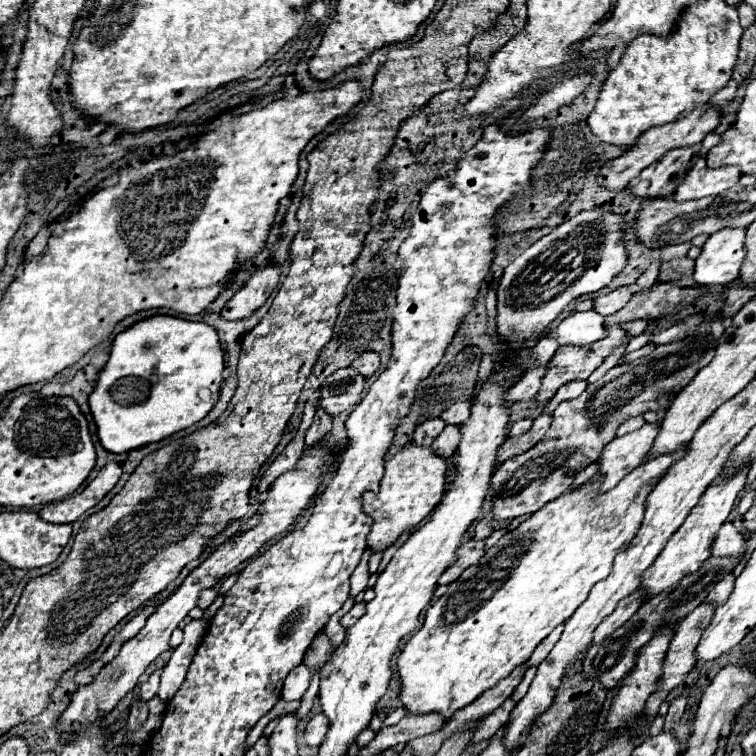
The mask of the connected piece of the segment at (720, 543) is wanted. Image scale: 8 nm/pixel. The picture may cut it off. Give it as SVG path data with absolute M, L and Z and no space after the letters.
M726 520L716 532L710 552L712 556L738 556L742 552L742 546L744 546L742 534L736 530L732 522Z

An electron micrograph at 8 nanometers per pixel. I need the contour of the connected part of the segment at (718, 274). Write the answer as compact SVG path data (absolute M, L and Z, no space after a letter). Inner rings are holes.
M724 228L712 234L696 258L694 280L704 286L726 286L734 282L746 256L744 234L746 228Z

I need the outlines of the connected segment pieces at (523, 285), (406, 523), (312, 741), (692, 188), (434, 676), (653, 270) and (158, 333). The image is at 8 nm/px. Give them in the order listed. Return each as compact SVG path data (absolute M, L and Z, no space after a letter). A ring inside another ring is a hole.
M594 208L576 214L574 218L568 218L564 224L554 228L548 236L542 236L538 242L534 242L528 250L524 250L518 258L514 258L498 284L498 320L496 330L506 348L516 346L518 342L538 342L540 334L548 328L550 322L554 322L560 312L574 302L576 298L584 294L598 292L606 288L628 264L628 250L622 244L626 230L626 220L614 212Z
M416 444L404 446L394 458L386 462L386 472L380 482L380 490L366 492L364 508L368 516L374 518L374 526L366 536L366 548L372 552L384 552L392 546L404 532L420 524L442 498L446 486L448 464L442 456L434 454L432 448L418 448Z
M316 714L310 718L308 728L306 728L306 744L310 746L320 746L326 738L326 732L330 728L330 720L324 714Z
M700 158L694 164L694 168L684 176L674 198L678 202L684 202L684 200L694 200L704 196L716 196L726 188L732 188L740 180L740 176L742 170L738 166L724 166L712 170L706 166L706 160Z
M682 448L682 452L678 452L678 454L674 454L674 456L662 454L662 456L654 458L654 460L650 460L650 462L638 466L638 468L636 468L634 472L630 472L616 488L612 488L612 490L606 492L606 494L600 494L600 492L598 492L600 480L588 482L588 484L584 484L582 488L578 488L578 490L574 490L574 492L566 492L564 496L560 496L560 498L548 502L544 508L540 508L530 520L522 522L516 530L512 530L512 532L508 532L506 536L502 536L500 542L498 542L494 548L490 548L474 568L466 568L466 572L456 580L456 584L450 584L450 586L448 586L448 592L446 592L440 600L436 600L436 602L426 610L426 618L424 618L422 628L420 628L414 636L410 636L410 638L406 640L402 652L400 652L398 660L396 660L396 670L398 670L398 676L400 676L400 694L398 694L398 698L400 698L402 706L404 706L410 714L438 712L438 714L442 714L444 720L450 720L450 718L454 716L454 712L458 712L458 710L462 710L464 706L472 704L482 692L486 692L486 690L490 690L492 686L496 686L498 680L506 678L516 666L524 664L524 662L532 656L534 648L536 648L558 624L566 622L566 620L576 612L576 608L588 598L590 588L592 588L596 582L604 580L604 578L612 572L612 562L614 562L616 554L628 548L628 544L632 542L632 538L636 536L636 532L638 532L638 528L640 528L642 512L644 512L644 504L646 504L646 496L648 496L650 490L654 488L656 480L670 468L670 464L674 464L674 460L678 460L680 456L684 456L684 452L686 452L686 448Z
M658 260L652 262L652 266L638 278L638 282L636 282L638 292L646 292L646 290L650 290L658 282L658 266L660 266Z
M152 316L120 332L112 342L110 360L100 372L100 378L88 398L102 446L108 452L122 454L160 442L162 438L200 422L218 402L222 370L224 350L220 346L220 338L216 330L204 322L190 322L174 316Z

